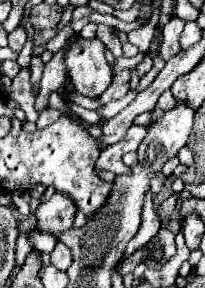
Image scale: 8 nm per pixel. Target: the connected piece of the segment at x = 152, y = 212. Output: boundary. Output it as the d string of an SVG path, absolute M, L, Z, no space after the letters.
M148 193L146 201L144 201L144 213L142 213L142 225L140 225L140 231L138 235L132 239L132 243L128 243L124 255L122 255L122 261L128 259L136 249L140 249L142 245L148 243L148 239L152 239L152 235L156 235L160 231L160 219L156 215L156 209L154 209L154 203L152 203L152 193Z

